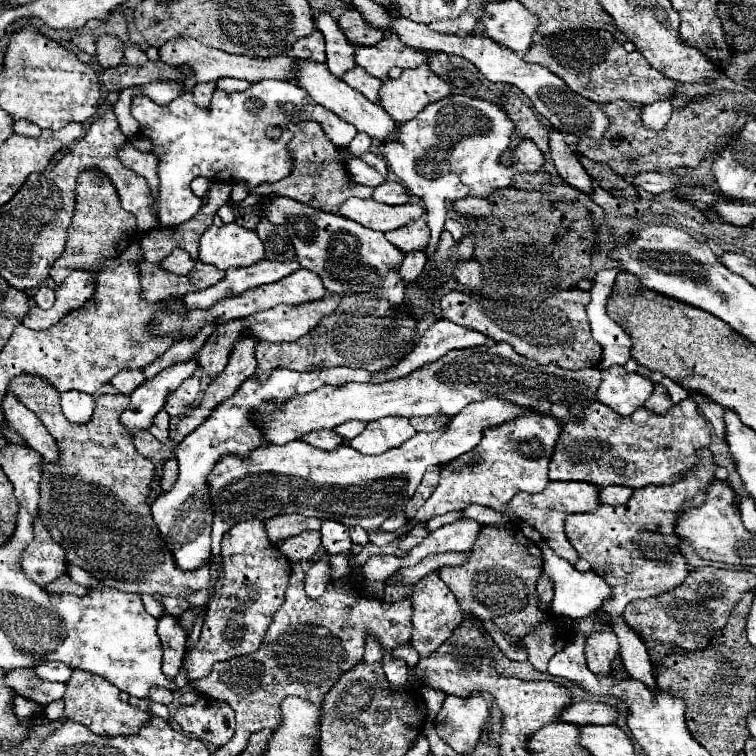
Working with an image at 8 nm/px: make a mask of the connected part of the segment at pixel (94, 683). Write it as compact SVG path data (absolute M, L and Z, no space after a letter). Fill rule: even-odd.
M73 670L71 680L67 682L63 702L65 702L65 718L71 718L75 722L85 724L91 732L95 732L99 736L135 734L149 716L147 712L141 712L137 706L121 702L119 690L111 682L99 678L99 674L91 674L85 670Z

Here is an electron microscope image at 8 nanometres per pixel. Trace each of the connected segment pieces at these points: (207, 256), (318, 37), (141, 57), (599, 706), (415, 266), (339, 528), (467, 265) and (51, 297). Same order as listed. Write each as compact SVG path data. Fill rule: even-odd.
M223 224L221 228L211 226L199 242L199 260L205 264L213 264L219 270L229 270L229 268L237 268L237 266L253 266L255 262L265 260L265 248L263 242L259 240L259 236L255 234L255 230L247 230L239 224Z
M315 30L307 38L301 38L299 42L295 42L295 46L291 46L291 50L293 50L295 58L311 58L315 62L325 62L325 58L323 58L323 34L319 34L319 30Z
M131 44L131 46L125 46L125 48L123 48L123 54L125 54L125 60L127 60L129 64L143 66L143 64L147 62L147 56L145 56L145 52L143 52L139 46L135 46L135 44Z
M573 702L559 716L561 722L587 726L587 724L613 724L619 712L603 702Z
M425 248L423 250L413 250L411 254L405 254L403 266L399 268L399 274L405 280L405 284L415 282L415 278L421 276L425 262L427 262L427 250Z
M323 520L321 524L321 544L329 554L345 554L351 548L349 528L335 522L335 520Z
M467 260L467 262L455 262L455 268L453 268L453 276L469 286L469 288L475 288L483 282L483 274L481 274L481 268L479 268L479 262L475 260Z
M41 286L37 290L37 294L35 294L35 302L37 302L39 308L49 310L53 306L53 302L55 302L55 290L51 290L49 286Z

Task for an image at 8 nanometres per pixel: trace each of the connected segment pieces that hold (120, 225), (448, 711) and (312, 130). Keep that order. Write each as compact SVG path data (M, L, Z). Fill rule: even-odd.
M85 170L79 174L77 186L75 186L75 212L69 226L65 252L55 260L49 276L61 284L69 272L73 270L85 270L87 266L95 266L99 260L117 258L135 238L137 226L135 216L121 208L119 194L113 186L113 182L101 174L101 170Z
M447 696L435 718L437 734L455 752L473 750L489 720L489 706L481 696Z
M301 122L301 124L289 126L289 130L295 134L293 140L289 142L289 152L295 158L293 172L287 178L283 178L281 182L259 186L253 194L275 192L275 194L293 198L293 200L297 200L301 204L307 204L311 208L323 210L323 212L337 212L339 206L351 196L359 196L359 198L371 198L373 196L373 188L369 188L369 186L351 186L349 184L345 164L337 162L339 148L333 146L327 140L327 136L323 134L323 130L321 130L321 126L317 122Z

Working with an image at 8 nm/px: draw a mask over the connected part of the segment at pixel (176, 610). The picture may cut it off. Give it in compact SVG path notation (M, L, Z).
M155 596L155 598L163 602L165 612L169 616L179 616L179 614L183 614L189 608L189 604L187 604L185 598L165 598L165 596Z

